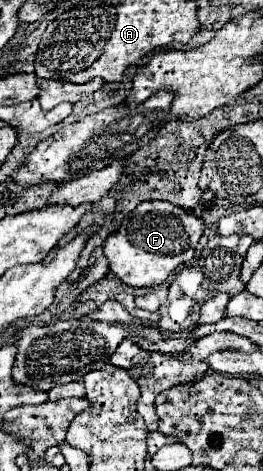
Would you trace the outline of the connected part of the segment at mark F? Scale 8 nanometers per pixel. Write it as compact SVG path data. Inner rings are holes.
M145 201L141 205L137 205L129 215L125 215L121 227L111 233L105 241L105 257L109 259L109 267L111 271L125 283L131 287L153 287L159 285L167 279L167 275L171 275L179 265L189 263L195 257L195 247L201 239L205 231L205 225L201 221L201 217L193 215L191 211L177 207L169 201Z

